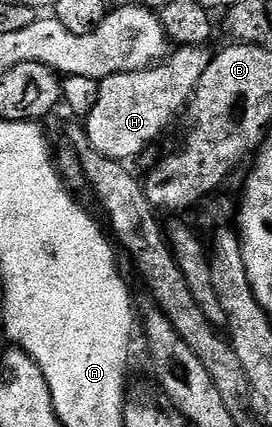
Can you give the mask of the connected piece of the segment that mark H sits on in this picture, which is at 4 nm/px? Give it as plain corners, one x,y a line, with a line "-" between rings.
179,46
169,57
148,70
124,72
101,79
96,104
92,104
92,112
84,119
84,129
92,148
96,148
100,156
108,156
123,164
129,163
129,158
144,153
169,128
170,121
187,109
195,88
200,84
200,78
208,69
212,57
211,51
208,51
206,46

